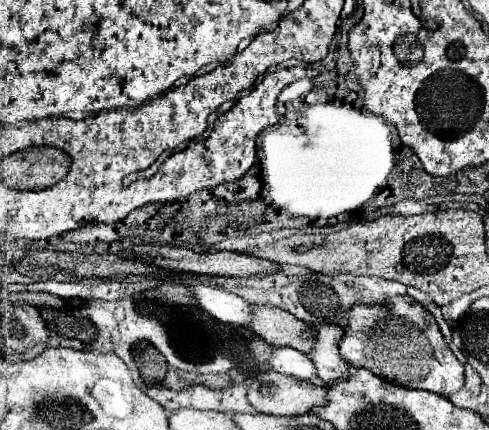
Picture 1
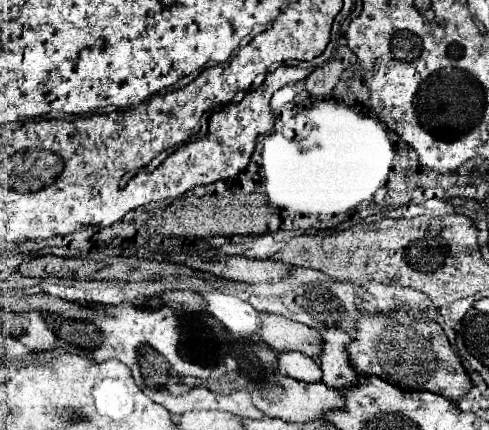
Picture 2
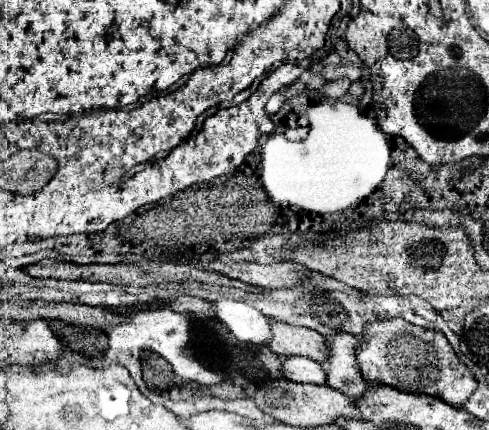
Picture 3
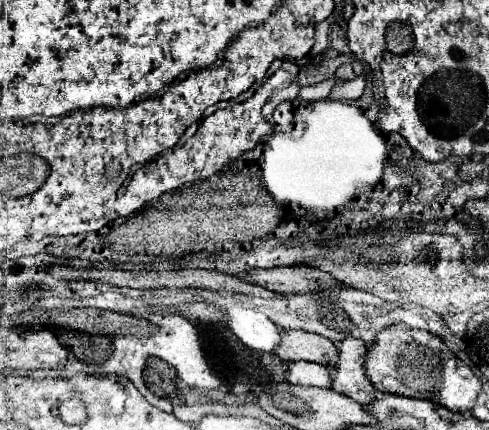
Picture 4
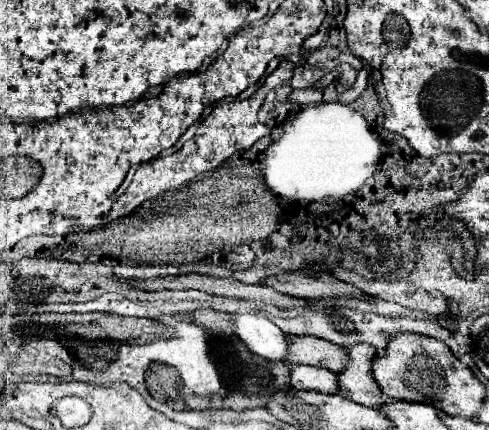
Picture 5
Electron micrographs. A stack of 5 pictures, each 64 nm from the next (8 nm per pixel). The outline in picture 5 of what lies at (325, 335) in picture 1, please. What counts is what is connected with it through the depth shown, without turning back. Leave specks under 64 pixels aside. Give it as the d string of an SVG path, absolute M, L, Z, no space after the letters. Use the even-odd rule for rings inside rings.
M352 344L346 346L346 354L348 364L338 374L338 392L362 406L380 408L380 404L384 402L382 392L372 378L372 358L376 356L376 348L372 348L370 344Z

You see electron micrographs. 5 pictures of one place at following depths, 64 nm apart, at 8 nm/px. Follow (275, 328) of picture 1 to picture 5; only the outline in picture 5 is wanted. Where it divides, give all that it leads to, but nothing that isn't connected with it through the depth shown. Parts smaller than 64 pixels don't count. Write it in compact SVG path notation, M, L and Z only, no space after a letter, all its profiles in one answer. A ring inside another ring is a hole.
M286 334L286 338L288 338L286 362L320 366L320 368L332 370L334 374L340 374L344 370L346 352L342 346L308 334L302 334L302 336Z

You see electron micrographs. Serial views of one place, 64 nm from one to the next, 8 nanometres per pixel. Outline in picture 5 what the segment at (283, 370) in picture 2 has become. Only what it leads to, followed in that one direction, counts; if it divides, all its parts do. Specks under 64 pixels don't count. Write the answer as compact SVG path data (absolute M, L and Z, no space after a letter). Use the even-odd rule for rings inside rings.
M300 364L300 366L292 368L290 384L296 390L316 390L316 392L326 392L326 394L338 392L336 374L332 374L326 368L308 366L308 364Z

